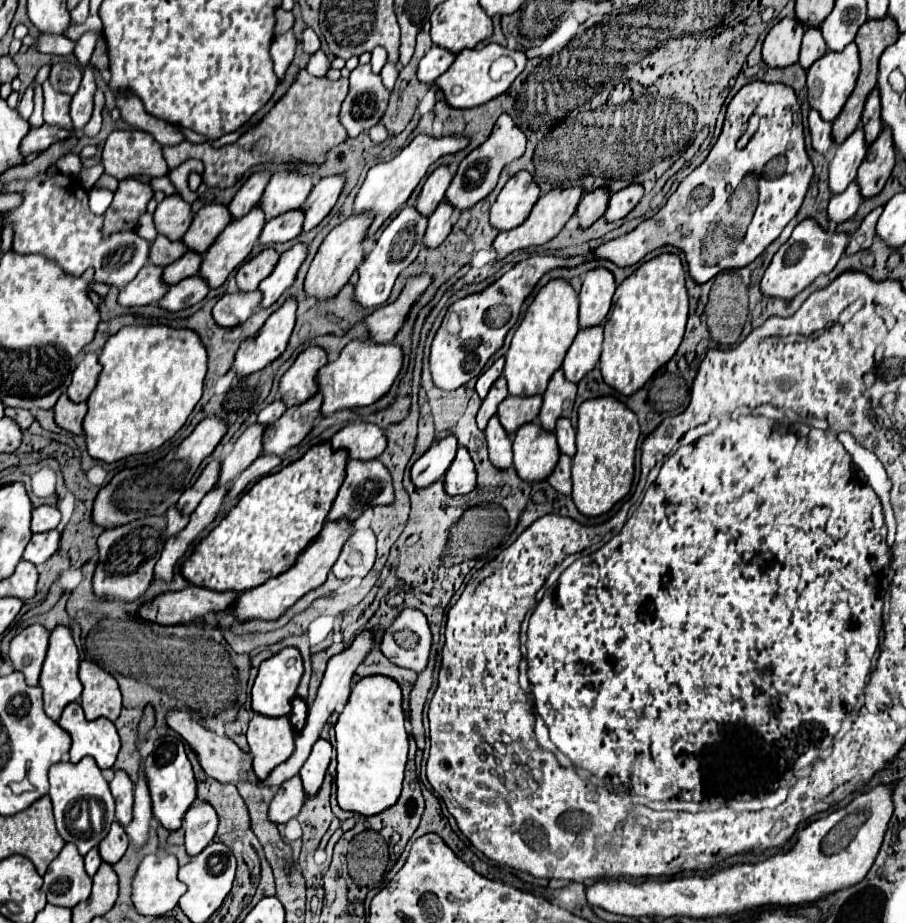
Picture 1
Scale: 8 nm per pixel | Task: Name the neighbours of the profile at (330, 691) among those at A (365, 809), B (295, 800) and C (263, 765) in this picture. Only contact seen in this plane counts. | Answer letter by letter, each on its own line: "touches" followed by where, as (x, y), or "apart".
A: touches (350, 693)
B: touches (285, 781)
C: touches (283, 761)

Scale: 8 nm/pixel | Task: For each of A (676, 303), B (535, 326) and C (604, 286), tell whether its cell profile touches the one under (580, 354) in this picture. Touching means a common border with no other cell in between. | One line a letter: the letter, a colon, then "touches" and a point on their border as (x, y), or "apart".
A: touches (601, 345)
B: touches (568, 348)
C: touches (590, 327)

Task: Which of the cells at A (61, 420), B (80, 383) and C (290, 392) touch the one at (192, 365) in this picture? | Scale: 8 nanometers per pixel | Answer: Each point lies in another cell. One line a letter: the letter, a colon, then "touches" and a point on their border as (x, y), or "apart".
A: touches (84, 417)
B: touches (96, 378)
C: apart

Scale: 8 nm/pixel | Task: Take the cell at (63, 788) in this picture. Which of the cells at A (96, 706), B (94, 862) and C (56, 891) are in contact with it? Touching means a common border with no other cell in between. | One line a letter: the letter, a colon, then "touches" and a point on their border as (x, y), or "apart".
A: apart
B: touches (90, 849)
C: touches (76, 847)

